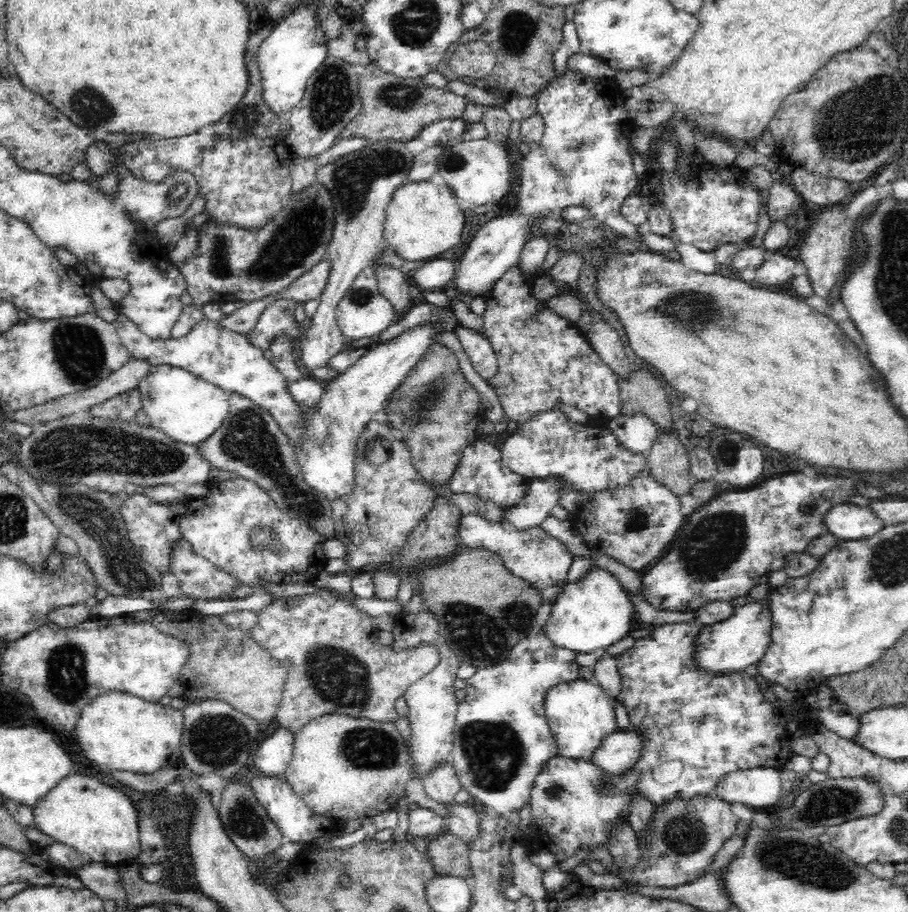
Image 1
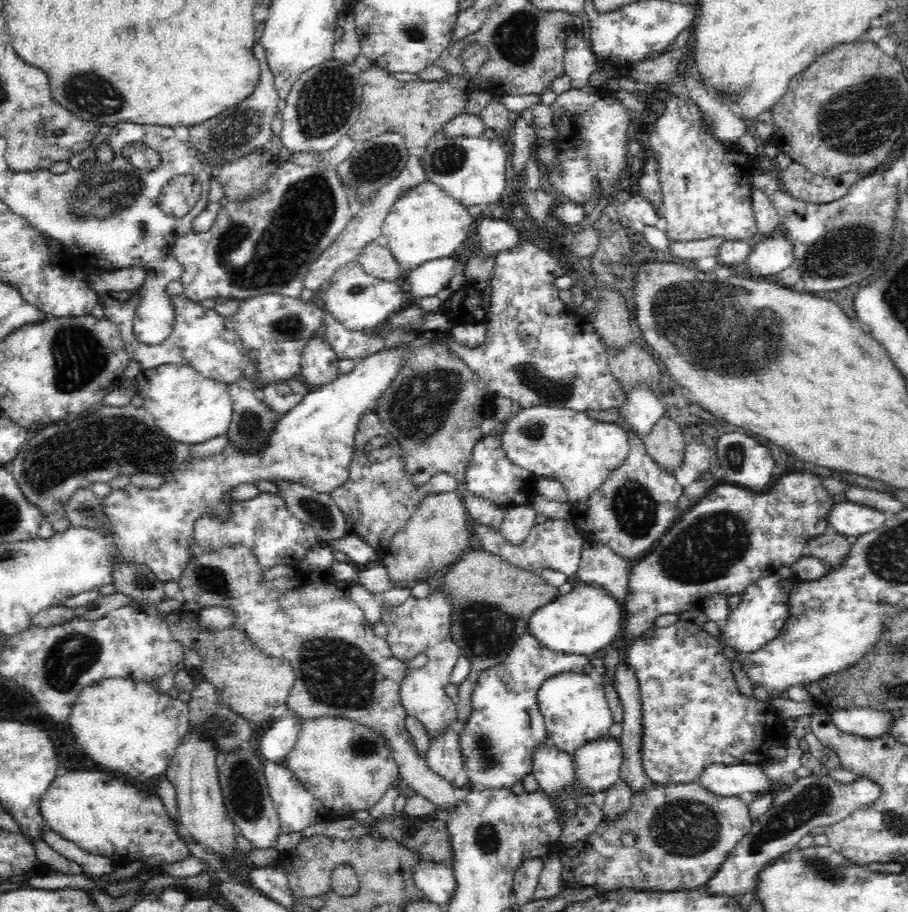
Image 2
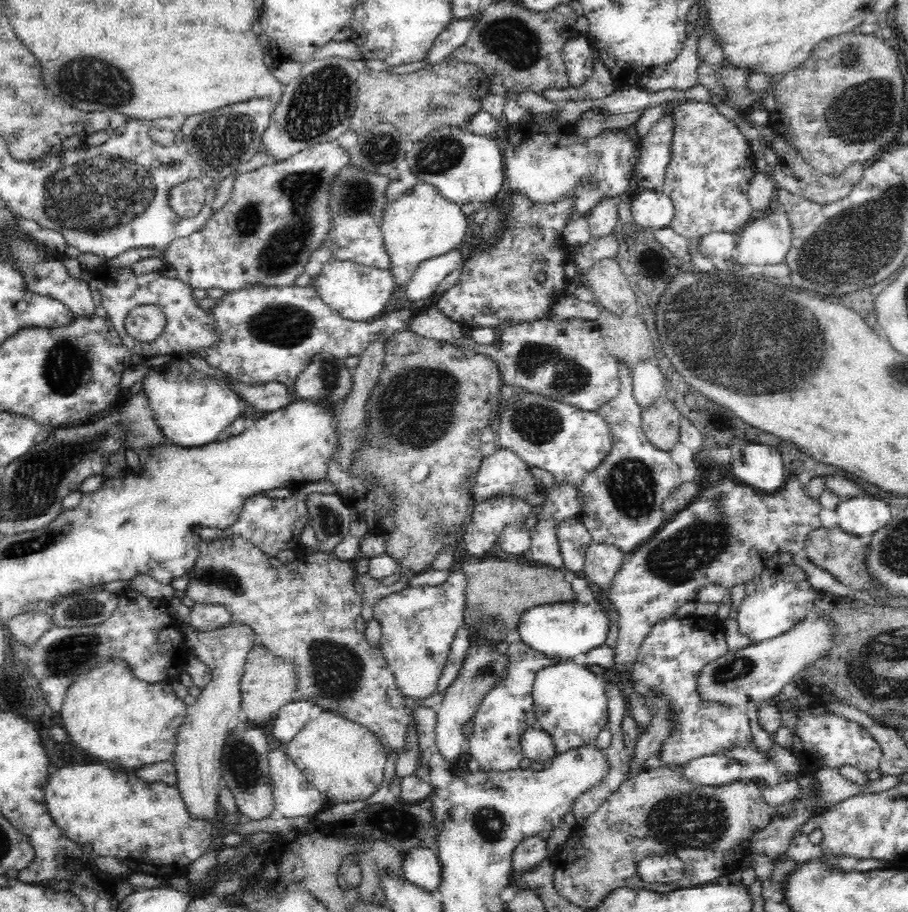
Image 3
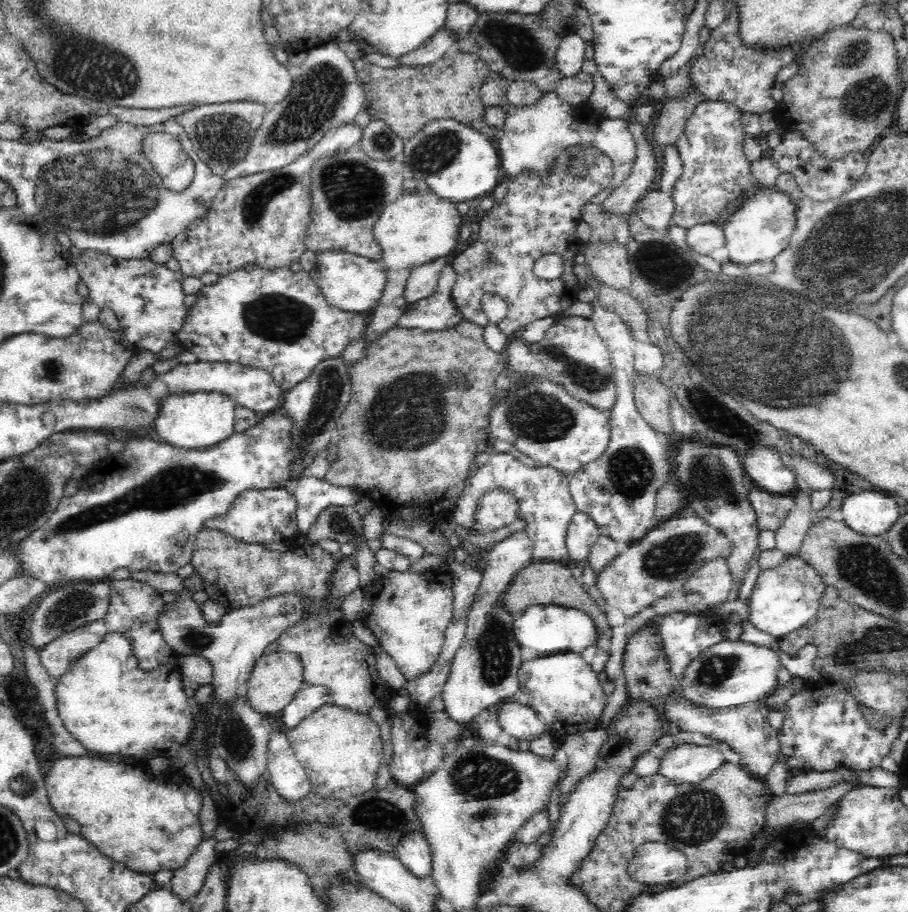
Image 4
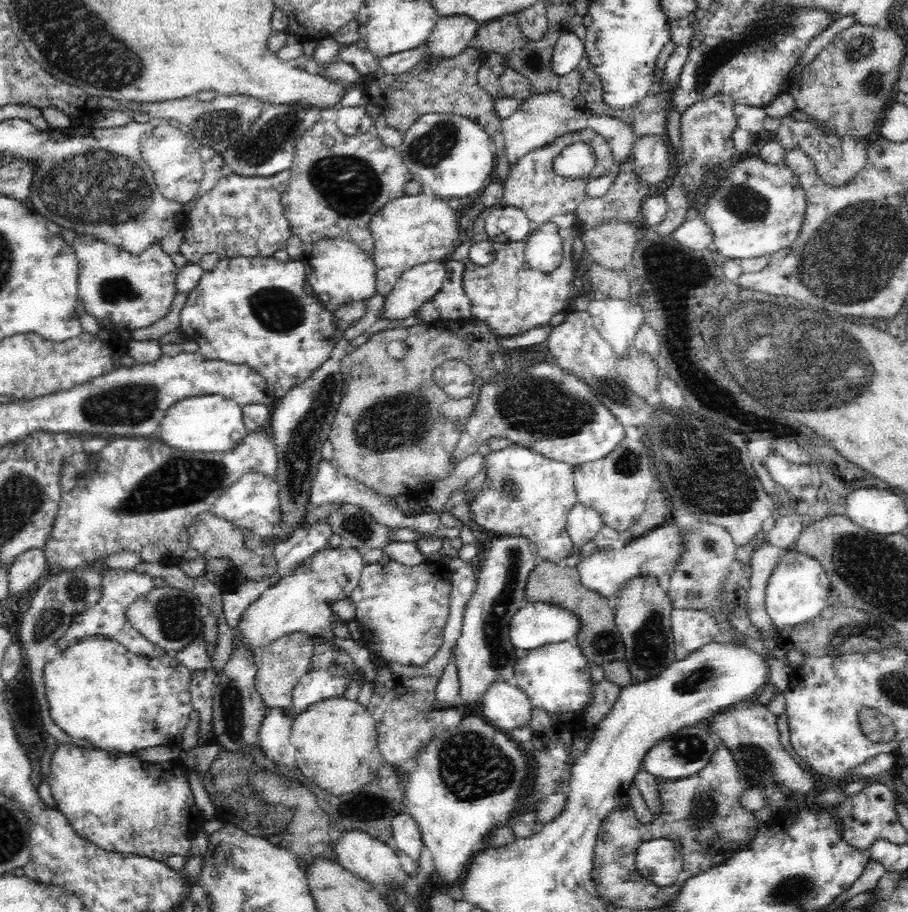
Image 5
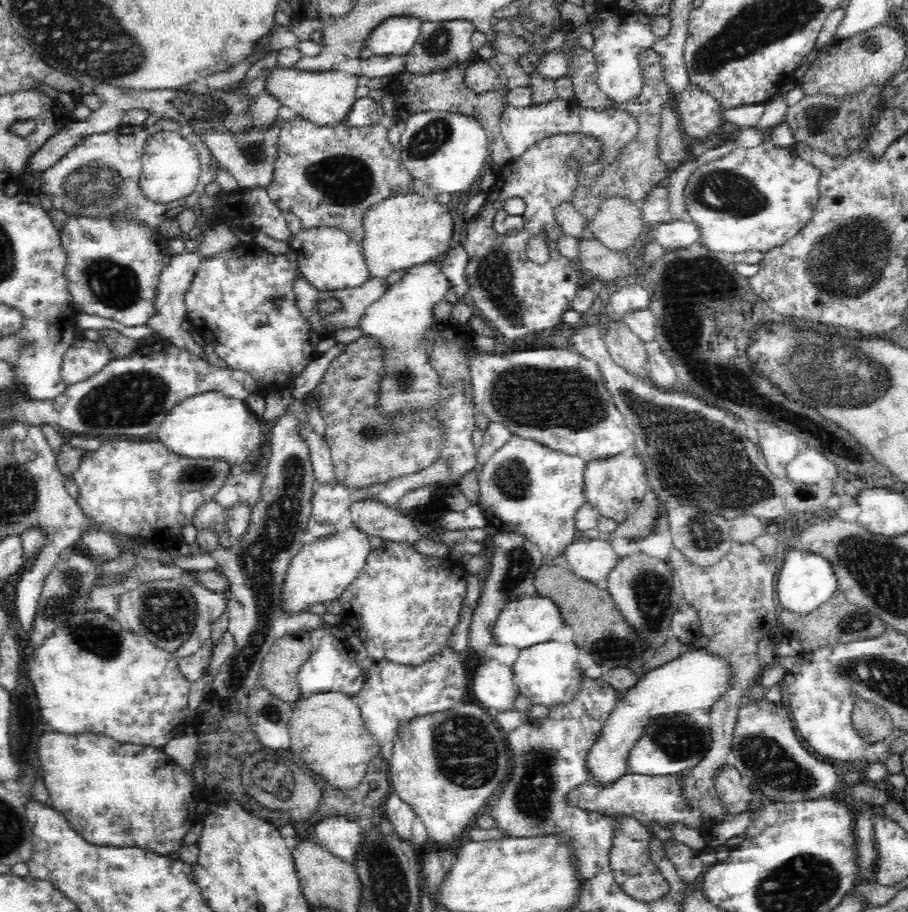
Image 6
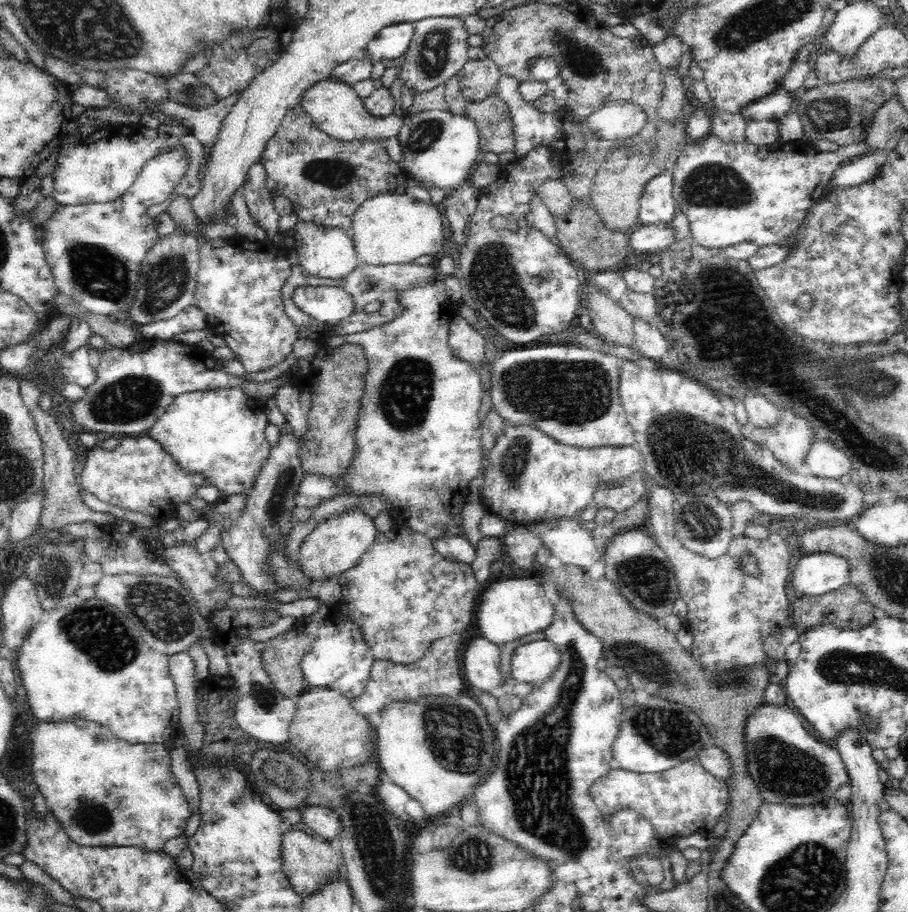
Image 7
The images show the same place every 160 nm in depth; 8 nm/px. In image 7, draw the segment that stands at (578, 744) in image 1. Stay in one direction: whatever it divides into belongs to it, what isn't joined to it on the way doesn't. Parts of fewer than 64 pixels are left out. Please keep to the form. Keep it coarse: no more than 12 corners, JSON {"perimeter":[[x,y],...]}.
{"perimeter":[[524,638],[509,656],[512,678],[535,688],[560,666],[548,638]]}

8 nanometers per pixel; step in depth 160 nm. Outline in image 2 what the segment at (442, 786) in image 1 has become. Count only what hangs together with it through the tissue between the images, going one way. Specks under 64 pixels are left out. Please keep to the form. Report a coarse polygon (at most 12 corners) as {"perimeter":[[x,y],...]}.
{"perimeter":[[446,726],[432,738],[426,763],[454,782],[463,770],[460,727]]}

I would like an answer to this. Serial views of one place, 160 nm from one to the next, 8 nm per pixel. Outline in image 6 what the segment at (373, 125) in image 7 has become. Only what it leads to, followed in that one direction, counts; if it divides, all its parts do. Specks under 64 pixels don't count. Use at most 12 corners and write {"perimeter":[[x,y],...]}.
{"perimeter":[[270,68],[265,92],[320,126],[346,122],[365,82]]}

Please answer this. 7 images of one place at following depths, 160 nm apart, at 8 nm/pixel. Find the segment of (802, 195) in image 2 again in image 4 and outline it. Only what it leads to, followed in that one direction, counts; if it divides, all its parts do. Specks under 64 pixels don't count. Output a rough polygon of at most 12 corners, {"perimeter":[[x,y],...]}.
{"perimeter":[[799,130],[771,159],[816,202],[836,200],[864,174],[867,152],[828,160]]}

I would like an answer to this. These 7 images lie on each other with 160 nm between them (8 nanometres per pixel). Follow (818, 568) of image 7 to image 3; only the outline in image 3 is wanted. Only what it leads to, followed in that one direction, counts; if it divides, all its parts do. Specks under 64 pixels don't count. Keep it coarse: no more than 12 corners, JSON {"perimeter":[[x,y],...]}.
{"perimeter":[[766,563],[746,585],[738,630],[754,643],[812,615],[820,592],[797,564]]}

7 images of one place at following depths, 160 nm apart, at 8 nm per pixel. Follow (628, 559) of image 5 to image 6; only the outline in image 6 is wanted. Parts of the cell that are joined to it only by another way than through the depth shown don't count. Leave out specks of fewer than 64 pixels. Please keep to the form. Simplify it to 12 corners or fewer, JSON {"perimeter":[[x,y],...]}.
{"perimeter":[[605,537],[574,538],[562,555],[576,576],[594,584],[621,558]]}

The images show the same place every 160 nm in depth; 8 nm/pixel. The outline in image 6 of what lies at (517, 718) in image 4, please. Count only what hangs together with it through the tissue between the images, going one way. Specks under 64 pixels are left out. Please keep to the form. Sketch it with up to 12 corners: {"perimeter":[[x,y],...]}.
{"perimeter":[[484,658],[475,697],[490,713],[514,710],[520,689],[509,666]]}

